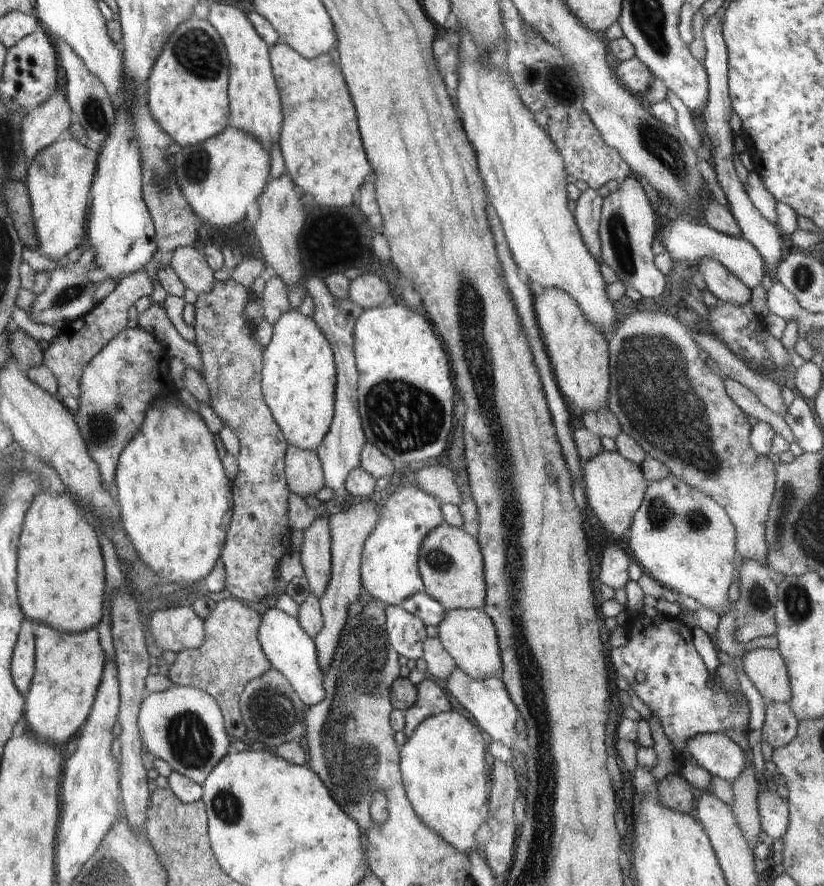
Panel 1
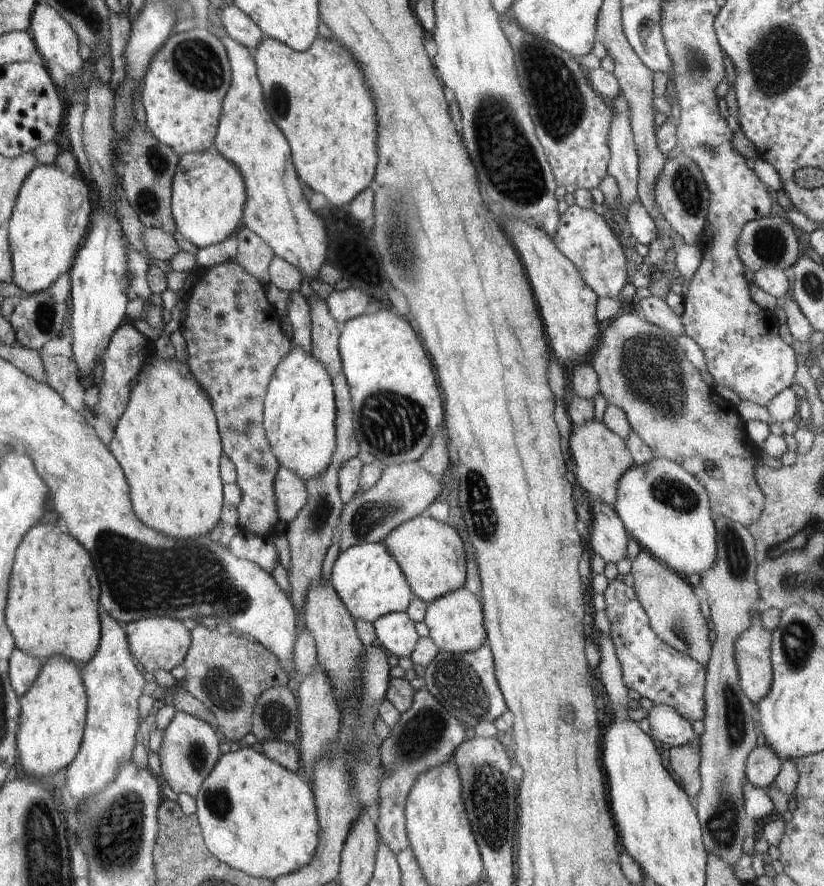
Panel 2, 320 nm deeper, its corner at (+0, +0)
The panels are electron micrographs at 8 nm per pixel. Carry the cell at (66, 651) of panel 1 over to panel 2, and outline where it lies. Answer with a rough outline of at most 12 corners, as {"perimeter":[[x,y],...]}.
{"perimeter":[[45,660],[19,697],[26,774],[74,760],[87,696],[78,664]]}

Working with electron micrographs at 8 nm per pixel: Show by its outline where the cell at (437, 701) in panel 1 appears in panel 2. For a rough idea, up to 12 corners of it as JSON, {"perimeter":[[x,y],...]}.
{"perimeter":[[425,688],[382,741],[378,822],[409,846],[405,804],[422,773],[452,760],[464,724]]}

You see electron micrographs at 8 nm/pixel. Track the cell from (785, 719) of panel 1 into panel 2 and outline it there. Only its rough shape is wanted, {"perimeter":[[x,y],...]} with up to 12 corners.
{"perimeter":[[766,744],[748,755],[745,778],[756,788],[775,782],[778,755]]}

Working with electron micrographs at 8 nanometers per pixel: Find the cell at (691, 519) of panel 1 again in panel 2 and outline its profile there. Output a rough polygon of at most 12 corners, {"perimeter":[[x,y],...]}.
{"perimeter":[[652,457],[618,479],[627,534],[677,575],[714,564],[707,490]]}

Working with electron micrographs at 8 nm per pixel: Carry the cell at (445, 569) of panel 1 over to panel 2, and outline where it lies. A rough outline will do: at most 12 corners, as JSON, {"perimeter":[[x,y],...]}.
{"perimeter":[[418,515],[382,542],[429,603],[464,587],[466,551]]}

